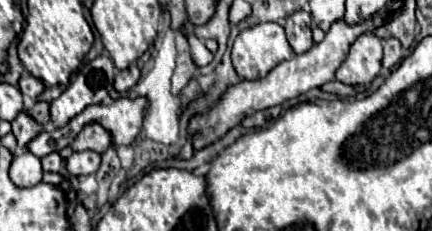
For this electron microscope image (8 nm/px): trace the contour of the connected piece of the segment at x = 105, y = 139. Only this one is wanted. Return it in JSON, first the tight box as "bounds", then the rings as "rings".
{"bounds":[70,123,112,153],"rings":[[[90,123],[78,133],[78,137],[74,139],[74,143],[70,147],[72,147],[72,151],[90,149],[90,151],[96,151],[96,153],[104,153],[110,145],[112,145],[110,133],[102,125]]]}

